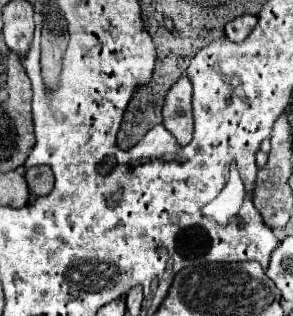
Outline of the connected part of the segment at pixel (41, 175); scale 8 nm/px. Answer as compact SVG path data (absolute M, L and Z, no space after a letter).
M37 165L37 167L27 169L25 177L27 177L29 191L31 191L33 197L41 197L41 195L45 195L53 189L55 177L53 177L53 171L47 165Z

